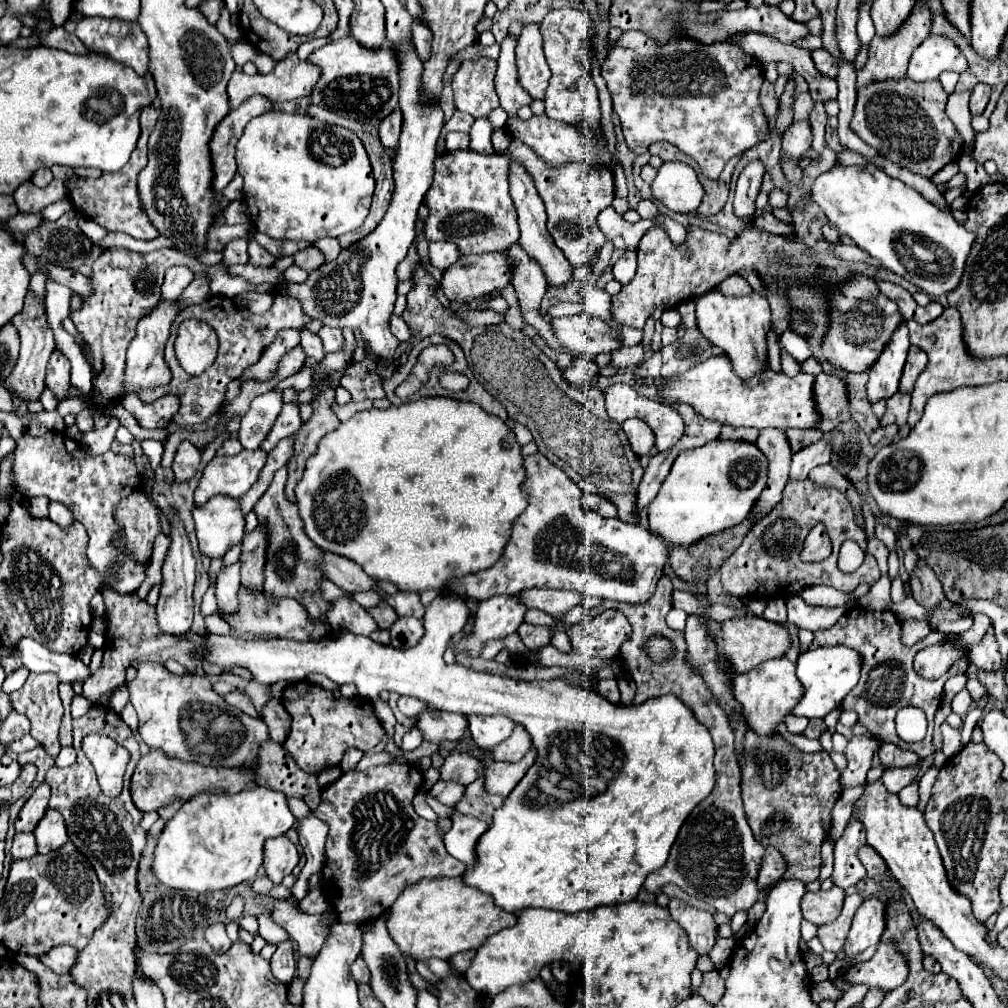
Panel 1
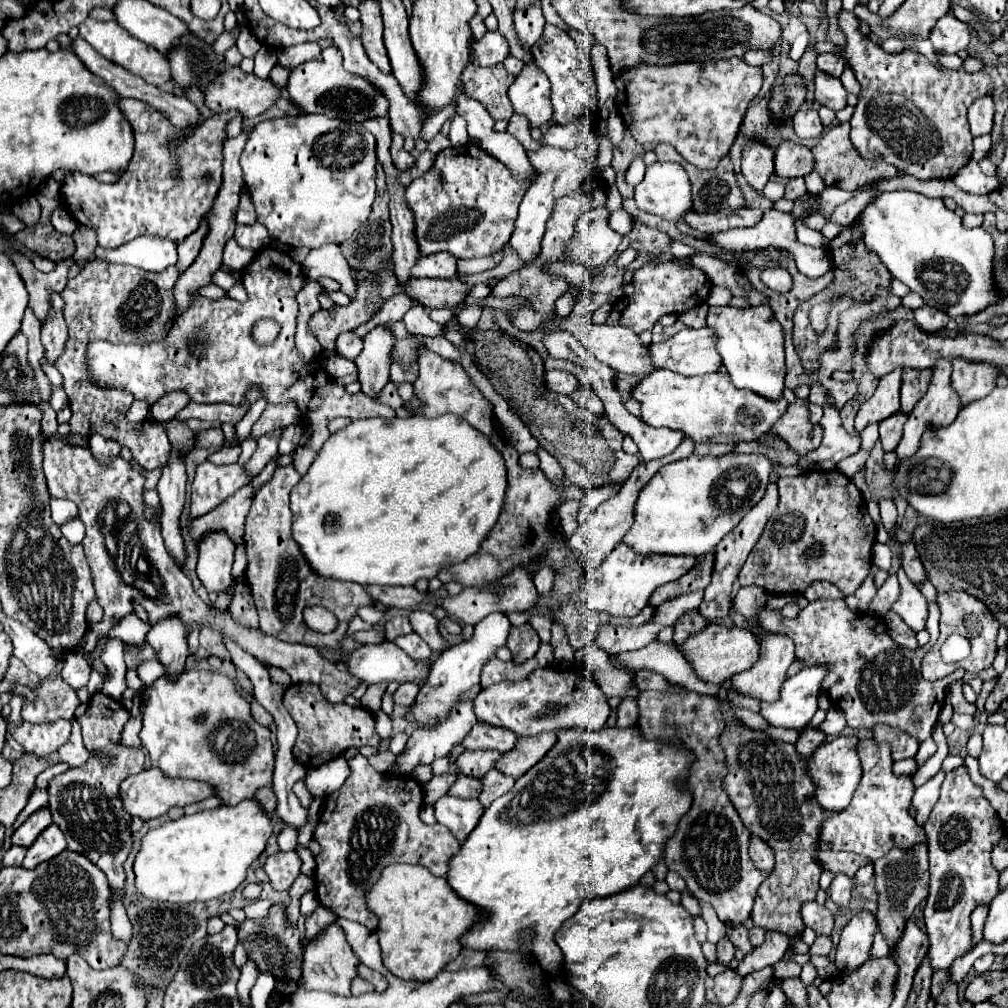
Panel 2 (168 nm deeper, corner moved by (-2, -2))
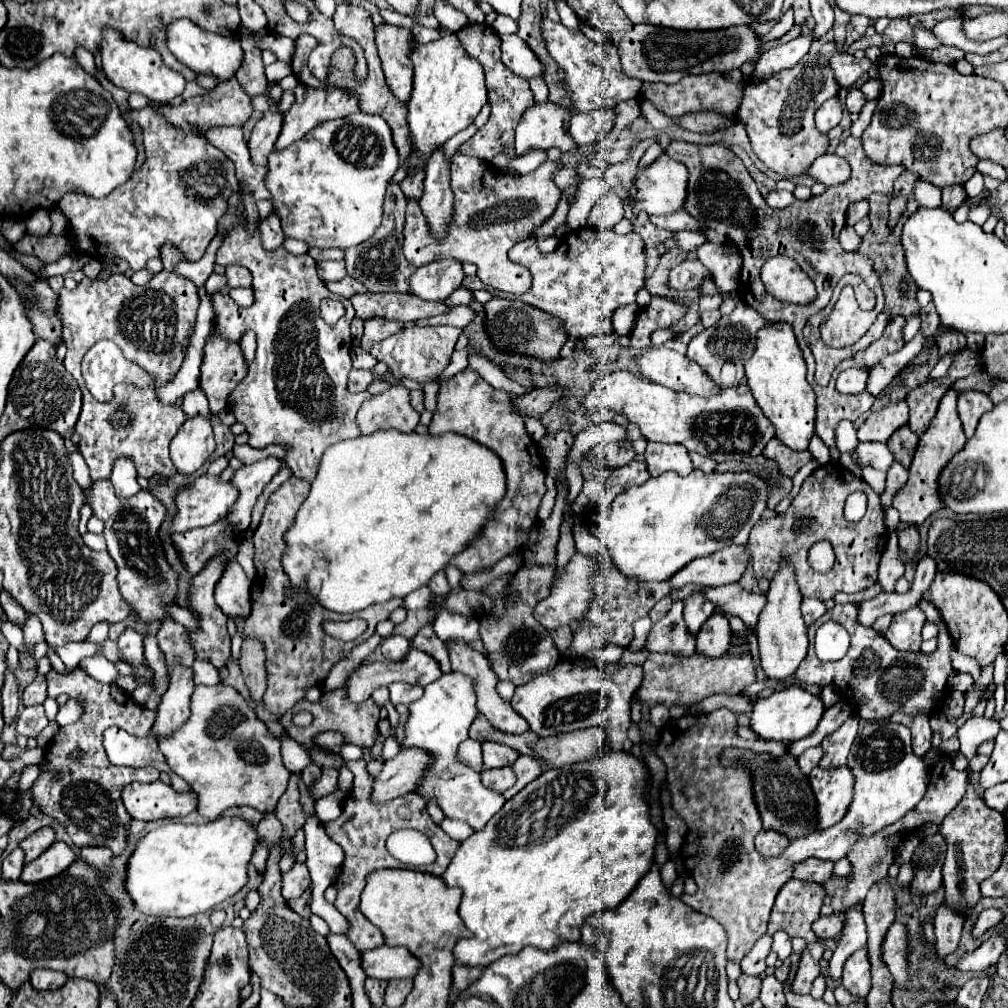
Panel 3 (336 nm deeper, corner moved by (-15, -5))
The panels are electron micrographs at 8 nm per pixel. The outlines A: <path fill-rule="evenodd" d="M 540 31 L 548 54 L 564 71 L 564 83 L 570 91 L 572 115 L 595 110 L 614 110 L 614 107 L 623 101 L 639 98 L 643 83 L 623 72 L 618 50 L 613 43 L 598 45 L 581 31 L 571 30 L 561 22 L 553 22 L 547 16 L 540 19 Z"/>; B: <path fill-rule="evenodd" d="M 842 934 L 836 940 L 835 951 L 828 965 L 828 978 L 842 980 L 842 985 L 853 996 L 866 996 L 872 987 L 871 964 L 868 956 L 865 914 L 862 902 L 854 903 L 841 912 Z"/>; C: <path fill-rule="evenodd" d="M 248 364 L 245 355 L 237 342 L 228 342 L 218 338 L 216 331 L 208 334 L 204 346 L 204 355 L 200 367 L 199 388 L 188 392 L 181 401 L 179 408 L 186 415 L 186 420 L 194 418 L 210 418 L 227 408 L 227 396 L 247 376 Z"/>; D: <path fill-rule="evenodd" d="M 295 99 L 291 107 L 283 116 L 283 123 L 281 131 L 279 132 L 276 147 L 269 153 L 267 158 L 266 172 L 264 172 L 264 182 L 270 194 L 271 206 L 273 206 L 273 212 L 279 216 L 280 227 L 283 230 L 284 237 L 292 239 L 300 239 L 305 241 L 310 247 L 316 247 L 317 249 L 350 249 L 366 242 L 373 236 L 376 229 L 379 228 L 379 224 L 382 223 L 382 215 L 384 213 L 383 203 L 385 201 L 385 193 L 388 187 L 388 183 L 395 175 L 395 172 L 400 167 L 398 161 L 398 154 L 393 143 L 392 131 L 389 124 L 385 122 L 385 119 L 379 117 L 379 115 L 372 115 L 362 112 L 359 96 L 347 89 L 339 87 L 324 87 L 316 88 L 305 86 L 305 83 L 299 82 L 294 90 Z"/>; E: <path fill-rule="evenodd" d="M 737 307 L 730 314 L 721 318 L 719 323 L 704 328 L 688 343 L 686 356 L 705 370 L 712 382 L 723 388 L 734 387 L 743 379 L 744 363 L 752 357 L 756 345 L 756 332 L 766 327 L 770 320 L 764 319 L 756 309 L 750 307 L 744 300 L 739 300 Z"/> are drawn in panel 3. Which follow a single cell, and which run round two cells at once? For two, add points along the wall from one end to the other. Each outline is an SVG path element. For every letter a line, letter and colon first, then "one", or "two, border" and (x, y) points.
A: one
B: two, border (865, 946), (860, 946), (844, 961), (841, 971), (842, 979)
C: two, border (199, 388), (206, 396), (212, 414)
D: two, border (361, 112), (353, 112), (340, 118), (324, 120), (286, 146), (279, 149), (274, 148)
E: one

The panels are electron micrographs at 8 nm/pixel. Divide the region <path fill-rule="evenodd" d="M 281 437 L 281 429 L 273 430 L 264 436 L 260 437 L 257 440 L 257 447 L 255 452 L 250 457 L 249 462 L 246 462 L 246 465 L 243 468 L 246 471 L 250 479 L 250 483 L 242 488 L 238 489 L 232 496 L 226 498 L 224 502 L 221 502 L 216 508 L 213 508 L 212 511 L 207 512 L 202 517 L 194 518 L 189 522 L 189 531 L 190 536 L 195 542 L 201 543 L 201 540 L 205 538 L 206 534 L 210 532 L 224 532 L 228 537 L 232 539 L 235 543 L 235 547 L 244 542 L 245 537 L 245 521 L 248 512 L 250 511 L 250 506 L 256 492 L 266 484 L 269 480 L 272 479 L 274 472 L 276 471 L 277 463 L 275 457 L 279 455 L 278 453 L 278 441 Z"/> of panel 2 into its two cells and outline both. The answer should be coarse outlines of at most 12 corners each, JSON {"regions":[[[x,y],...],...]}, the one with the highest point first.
{"regions":[[[281,429],[257,440],[243,468],[253,479],[278,453]],[[270,463],[212,511],[189,522],[201,543],[210,532],[244,542],[245,521],[256,492],[272,479]]]}

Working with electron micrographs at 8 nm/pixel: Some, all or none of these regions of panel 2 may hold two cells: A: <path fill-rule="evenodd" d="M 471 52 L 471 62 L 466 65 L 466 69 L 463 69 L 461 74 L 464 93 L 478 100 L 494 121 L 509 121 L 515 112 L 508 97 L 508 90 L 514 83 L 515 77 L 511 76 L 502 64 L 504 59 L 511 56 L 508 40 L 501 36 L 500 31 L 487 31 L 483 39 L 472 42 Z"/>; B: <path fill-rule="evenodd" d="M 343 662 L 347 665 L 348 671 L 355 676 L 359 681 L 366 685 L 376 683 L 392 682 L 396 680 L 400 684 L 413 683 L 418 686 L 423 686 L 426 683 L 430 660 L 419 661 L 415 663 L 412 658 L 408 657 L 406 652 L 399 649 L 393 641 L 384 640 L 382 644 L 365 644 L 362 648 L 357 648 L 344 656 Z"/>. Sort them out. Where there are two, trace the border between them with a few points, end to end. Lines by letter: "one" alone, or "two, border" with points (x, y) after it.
A: two, border (471, 62), (474, 61), (482, 66), (501, 64)
B: one

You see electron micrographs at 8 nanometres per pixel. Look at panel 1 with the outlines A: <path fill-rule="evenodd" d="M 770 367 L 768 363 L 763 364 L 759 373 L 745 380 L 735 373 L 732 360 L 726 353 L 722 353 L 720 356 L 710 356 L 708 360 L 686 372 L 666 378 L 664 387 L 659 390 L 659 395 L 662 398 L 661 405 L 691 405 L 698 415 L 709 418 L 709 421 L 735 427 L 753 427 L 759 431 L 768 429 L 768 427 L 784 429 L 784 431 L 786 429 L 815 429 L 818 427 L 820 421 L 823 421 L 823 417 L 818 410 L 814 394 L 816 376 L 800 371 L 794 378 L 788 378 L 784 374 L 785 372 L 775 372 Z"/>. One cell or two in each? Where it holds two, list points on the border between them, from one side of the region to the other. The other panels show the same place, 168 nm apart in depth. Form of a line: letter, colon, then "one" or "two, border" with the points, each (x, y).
A: one

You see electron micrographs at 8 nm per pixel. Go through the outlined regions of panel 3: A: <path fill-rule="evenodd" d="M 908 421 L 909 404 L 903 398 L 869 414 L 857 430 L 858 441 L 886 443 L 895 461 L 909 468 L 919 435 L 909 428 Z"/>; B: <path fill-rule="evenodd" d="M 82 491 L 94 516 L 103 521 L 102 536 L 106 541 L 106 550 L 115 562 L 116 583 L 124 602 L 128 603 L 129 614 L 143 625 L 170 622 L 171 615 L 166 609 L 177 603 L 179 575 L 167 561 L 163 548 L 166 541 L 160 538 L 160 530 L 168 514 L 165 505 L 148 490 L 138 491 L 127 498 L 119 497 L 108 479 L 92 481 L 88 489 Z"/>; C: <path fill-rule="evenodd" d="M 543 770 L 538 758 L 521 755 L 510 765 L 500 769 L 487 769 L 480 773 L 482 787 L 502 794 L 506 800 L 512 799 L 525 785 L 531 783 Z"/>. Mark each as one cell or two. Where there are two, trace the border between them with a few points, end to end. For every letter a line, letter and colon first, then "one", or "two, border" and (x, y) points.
A: two, border (907, 424), (899, 426), (888, 437), (886, 444)
B: one
C: two, border (510, 765), (515, 779), (501, 793)

